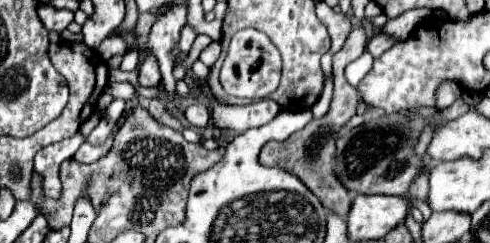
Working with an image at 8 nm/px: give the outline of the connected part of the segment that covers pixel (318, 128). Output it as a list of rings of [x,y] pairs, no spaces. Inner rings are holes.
[[[352,29],[344,47],[334,55],[334,63],[332,63],[332,67],[334,67],[334,97],[330,103],[330,111],[318,121],[312,119],[302,131],[292,133],[286,141],[280,141],[280,143],[272,141],[272,143],[264,145],[260,151],[260,165],[282,167],[282,169],[288,169],[290,173],[296,173],[296,177],[300,177],[304,181],[304,185],[308,185],[308,189],[312,193],[316,193],[316,197],[320,197],[320,201],[326,209],[342,211],[342,207],[346,207],[346,189],[340,185],[340,181],[336,181],[336,175],[332,169],[332,157],[336,153],[338,131],[356,113],[356,101],[358,101],[356,89],[346,83],[344,67],[364,53],[366,41],[368,39],[366,39],[364,29]]]

